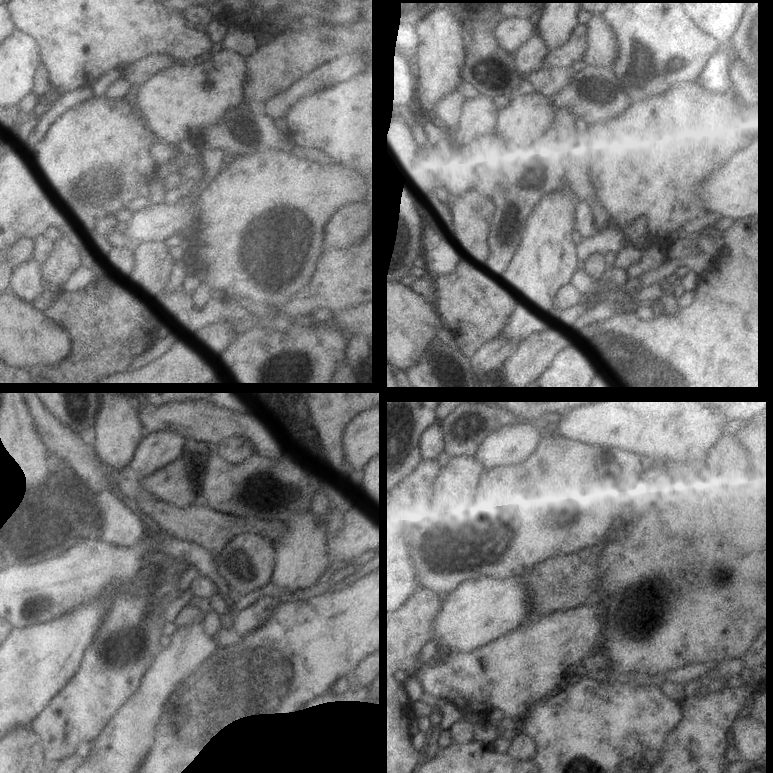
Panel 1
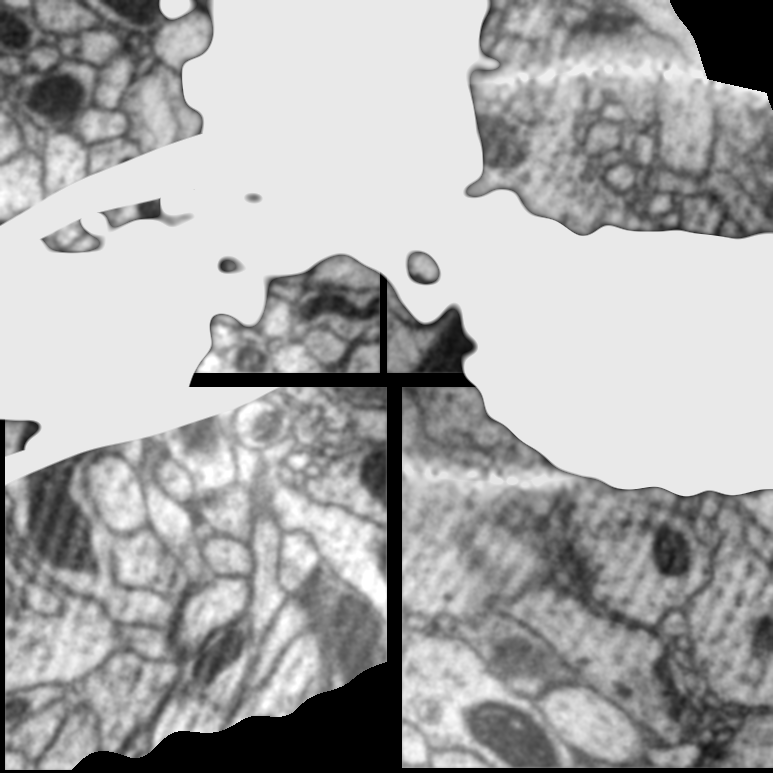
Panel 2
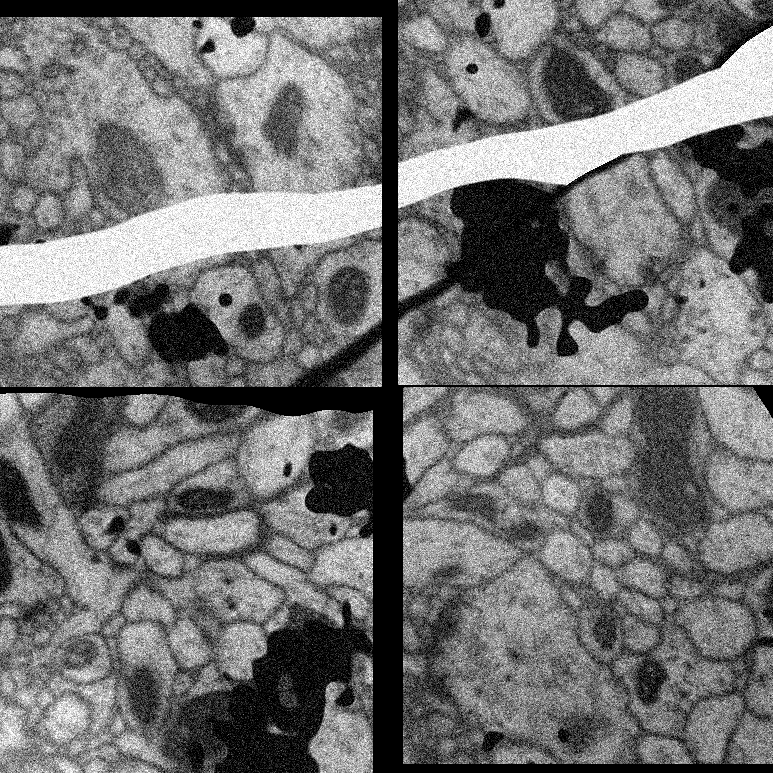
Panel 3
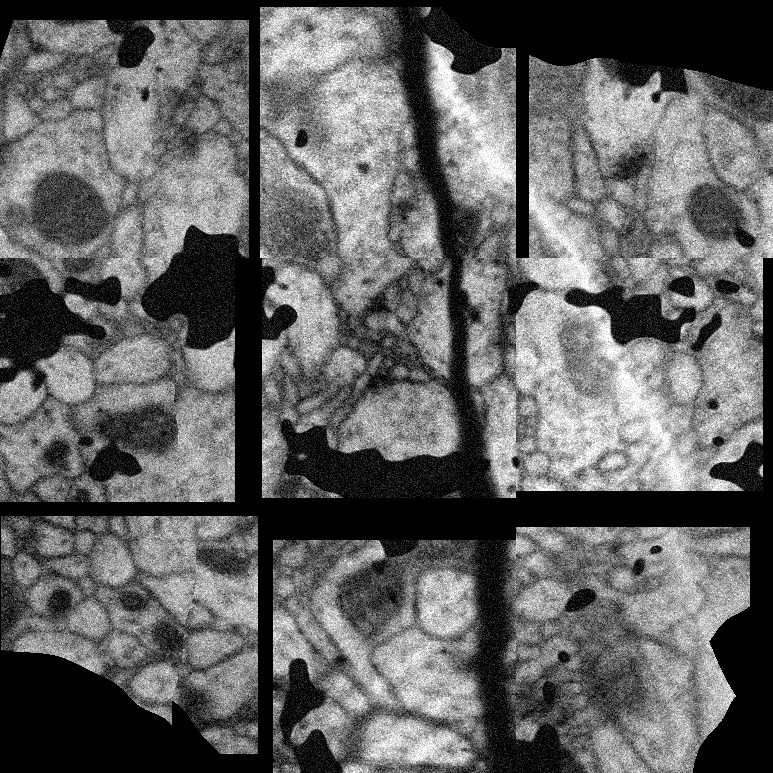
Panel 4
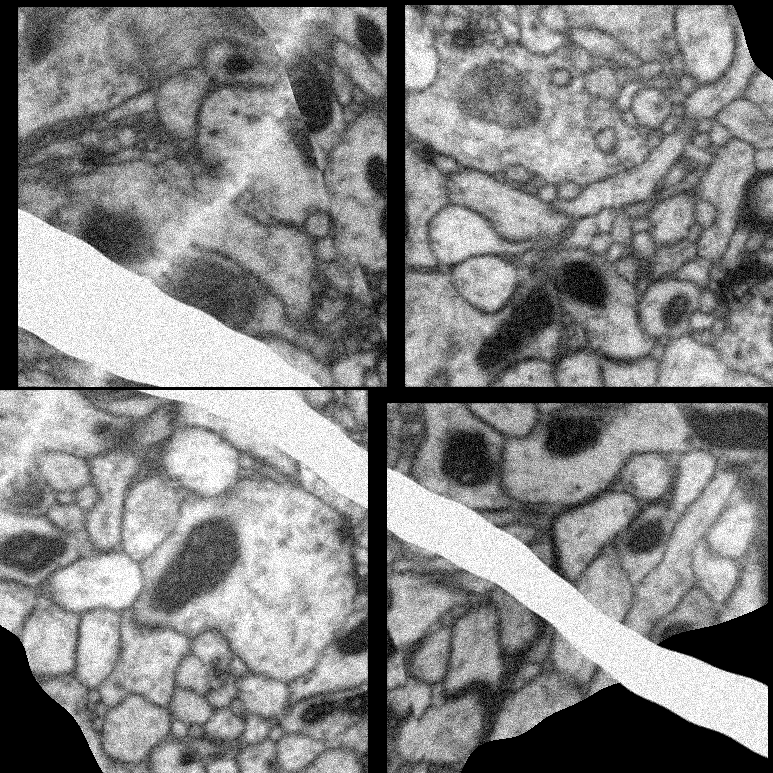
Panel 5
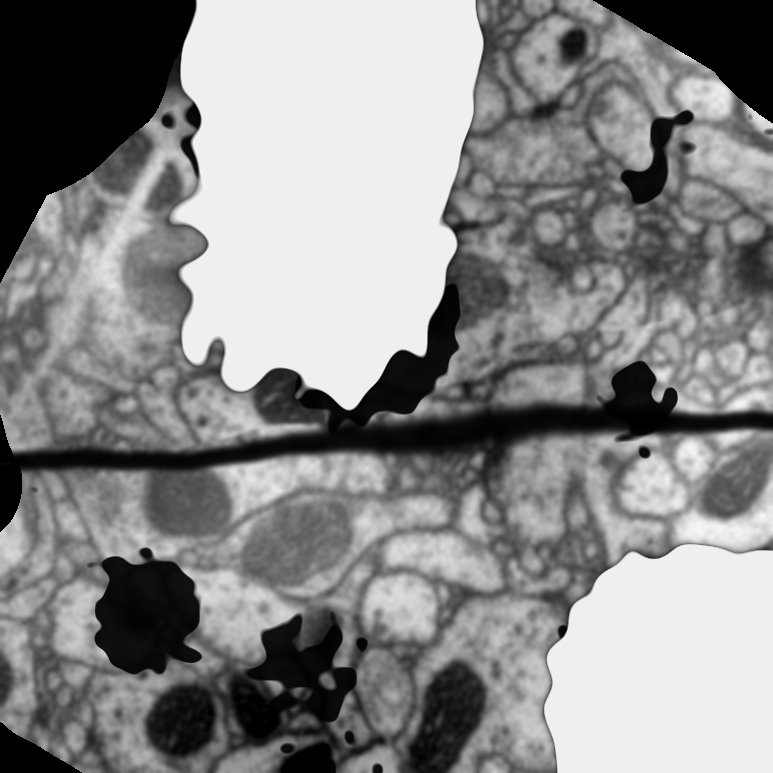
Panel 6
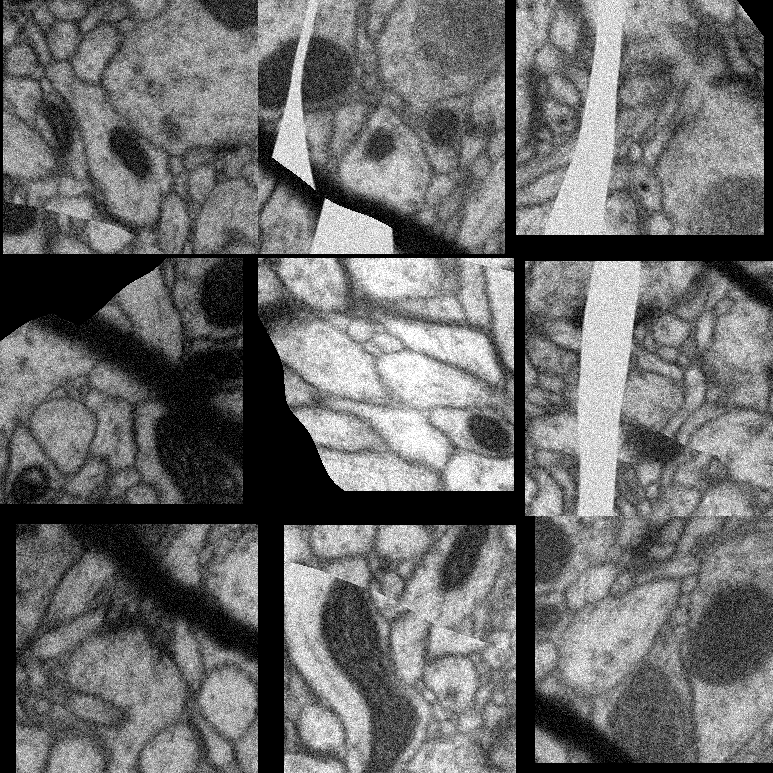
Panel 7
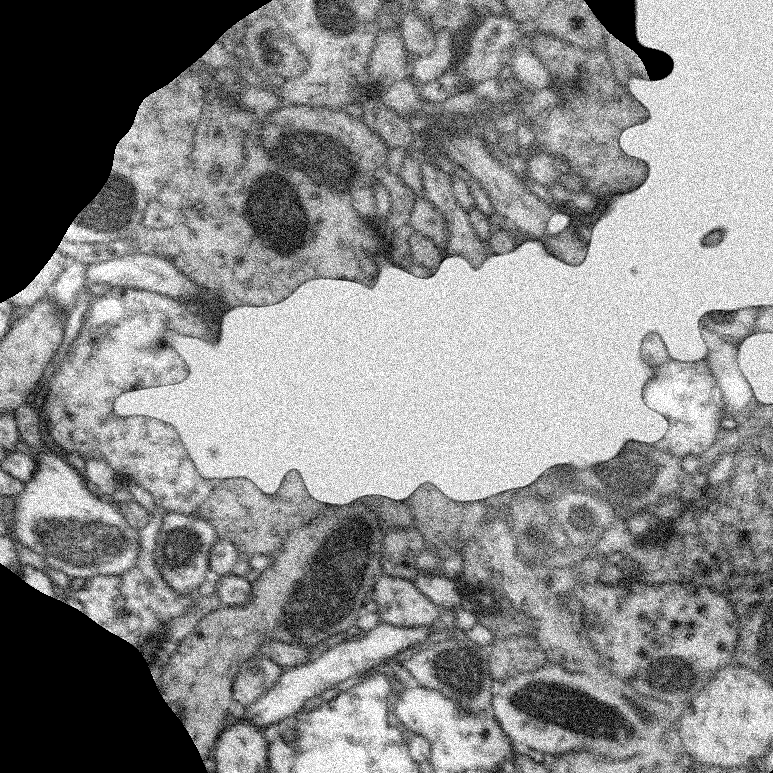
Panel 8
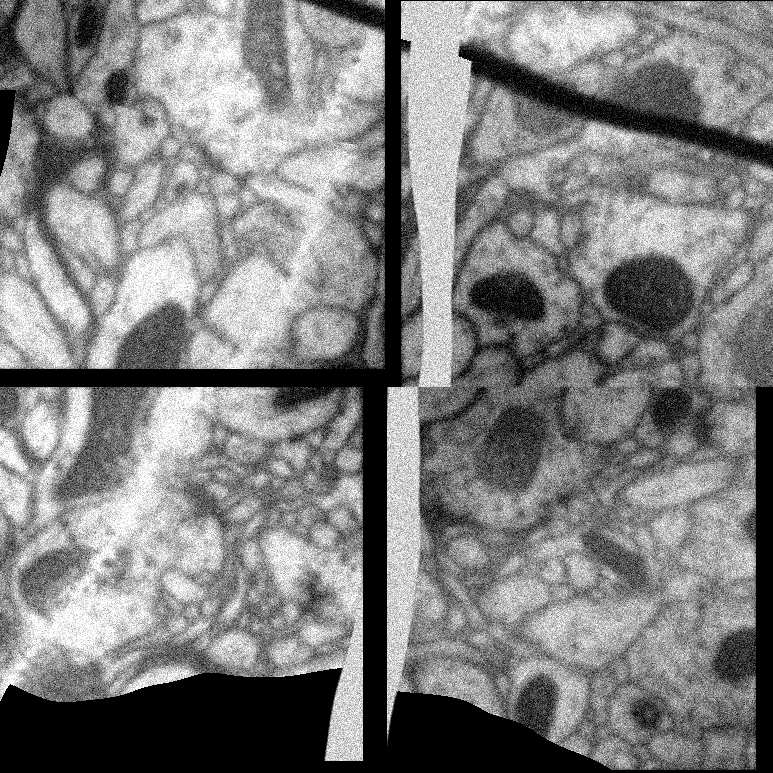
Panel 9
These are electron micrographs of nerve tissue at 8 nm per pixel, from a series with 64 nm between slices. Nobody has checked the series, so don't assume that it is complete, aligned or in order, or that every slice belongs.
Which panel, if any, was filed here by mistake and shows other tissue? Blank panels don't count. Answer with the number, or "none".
8

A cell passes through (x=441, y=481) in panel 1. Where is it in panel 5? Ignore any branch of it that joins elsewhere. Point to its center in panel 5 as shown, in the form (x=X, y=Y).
(x=65, y=471)

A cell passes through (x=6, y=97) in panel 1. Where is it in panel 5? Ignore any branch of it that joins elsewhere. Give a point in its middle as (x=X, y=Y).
(x=455, y=232)

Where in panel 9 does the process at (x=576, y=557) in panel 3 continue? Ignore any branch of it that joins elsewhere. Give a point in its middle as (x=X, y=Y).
(x=169, y=0)

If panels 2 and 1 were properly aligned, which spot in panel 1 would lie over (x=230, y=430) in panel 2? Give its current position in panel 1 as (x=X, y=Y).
(x=259, y=524)

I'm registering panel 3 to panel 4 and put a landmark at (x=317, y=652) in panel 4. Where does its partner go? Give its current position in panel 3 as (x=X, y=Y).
(x=337, y=581)

